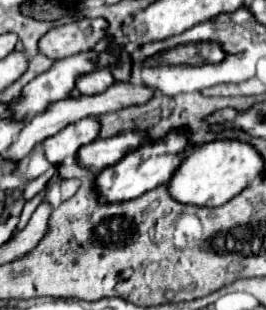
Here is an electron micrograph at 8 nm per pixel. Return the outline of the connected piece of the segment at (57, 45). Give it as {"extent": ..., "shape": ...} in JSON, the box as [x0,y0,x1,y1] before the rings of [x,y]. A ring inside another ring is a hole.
{"extent":[39,18,107,60],"shape":[[[79,18],[71,24],[49,30],[41,38],[39,48],[53,60],[67,58],[83,50],[91,50],[99,40],[105,38],[107,26],[107,20],[103,18]]]}

